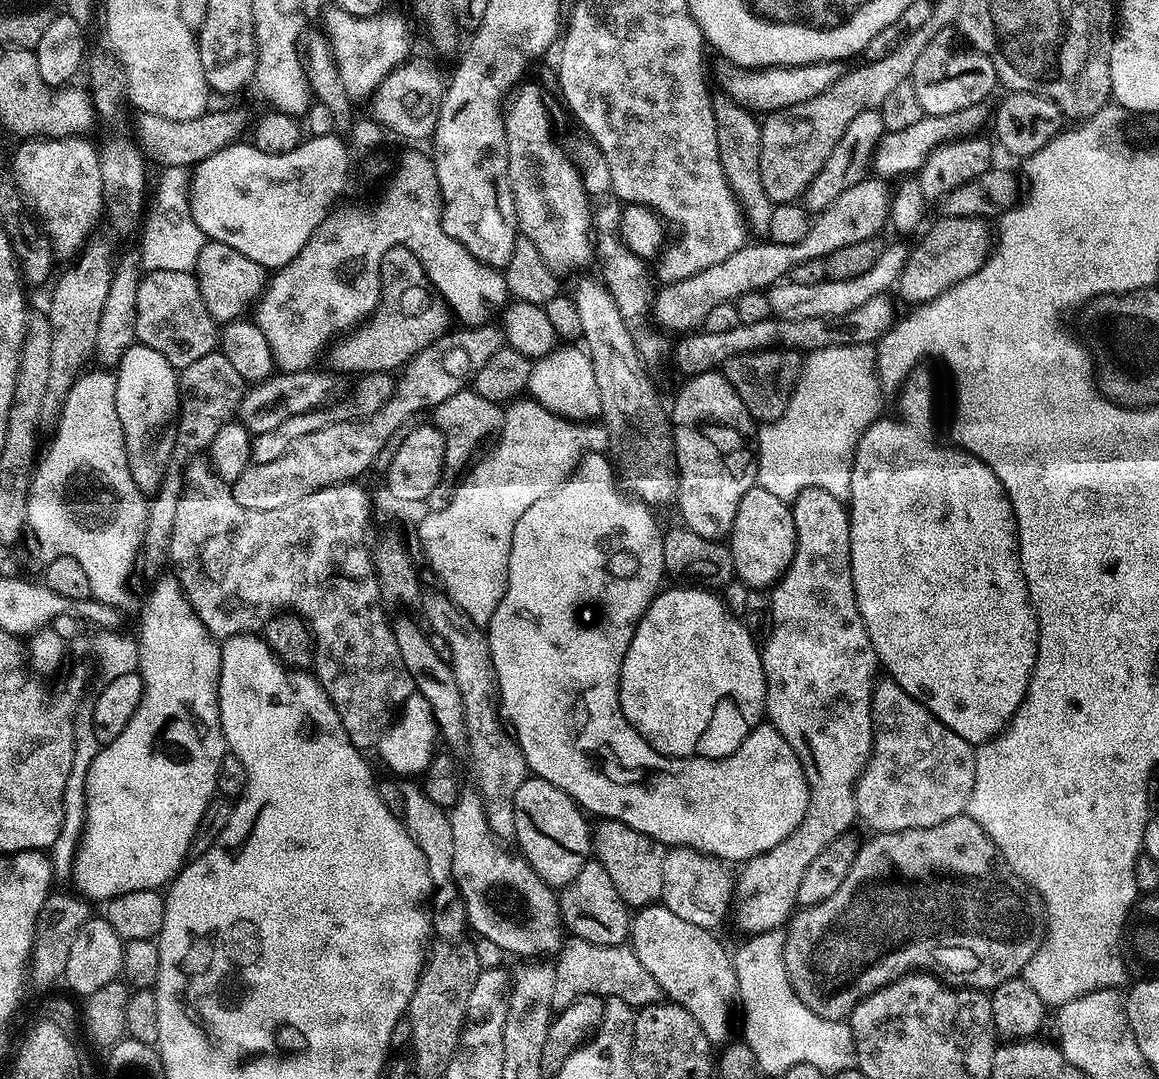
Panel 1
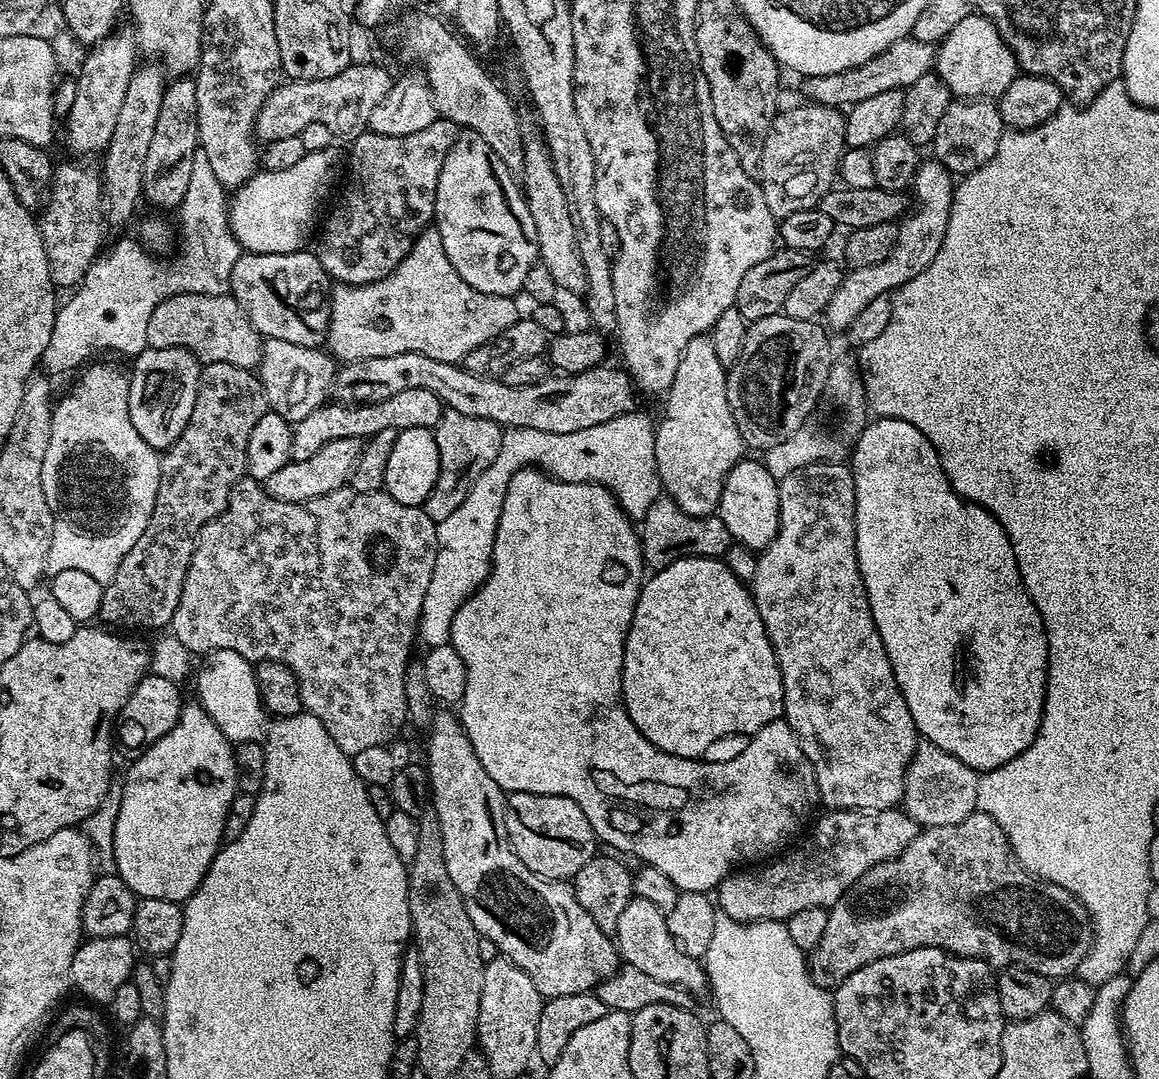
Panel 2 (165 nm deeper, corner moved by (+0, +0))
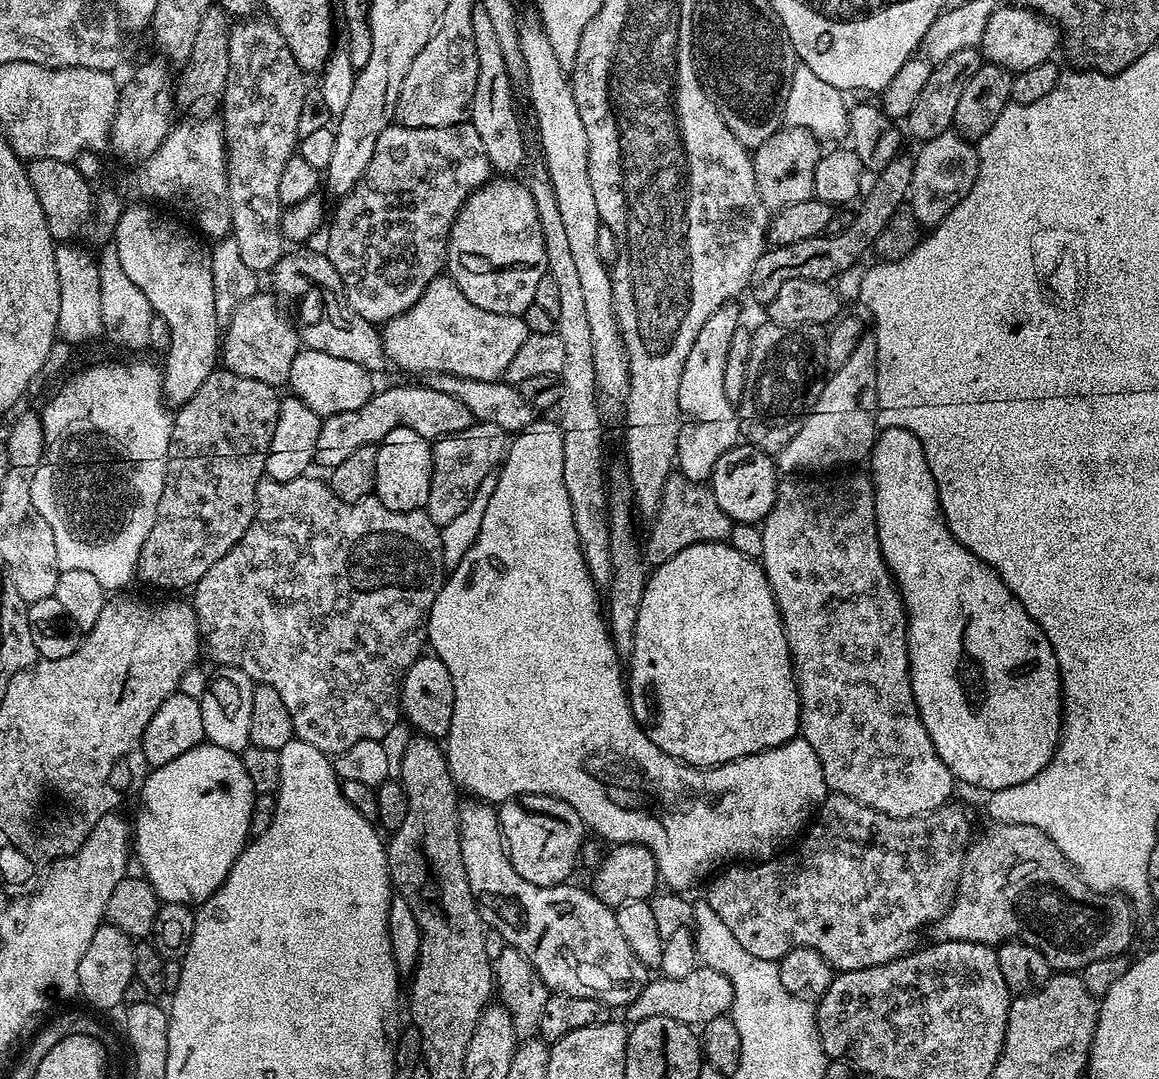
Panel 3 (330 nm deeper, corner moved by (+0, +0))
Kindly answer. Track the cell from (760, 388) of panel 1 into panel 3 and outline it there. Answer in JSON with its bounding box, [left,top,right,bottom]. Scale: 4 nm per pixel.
[735,322,828,454]

